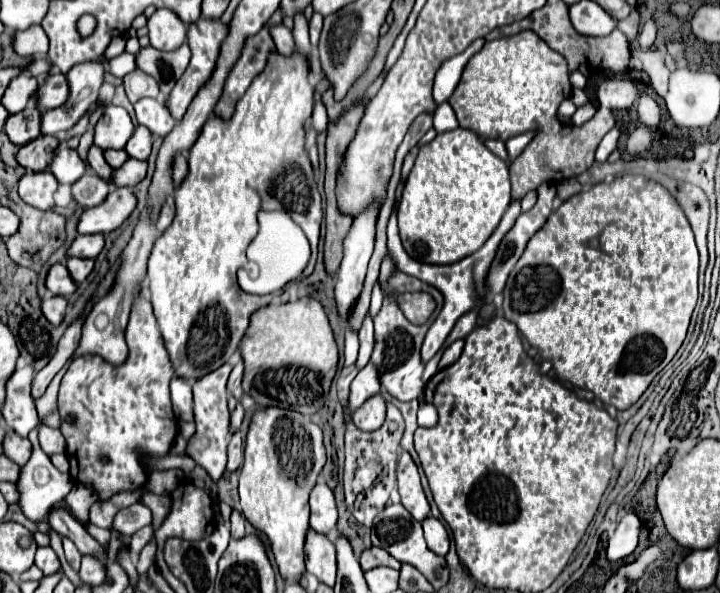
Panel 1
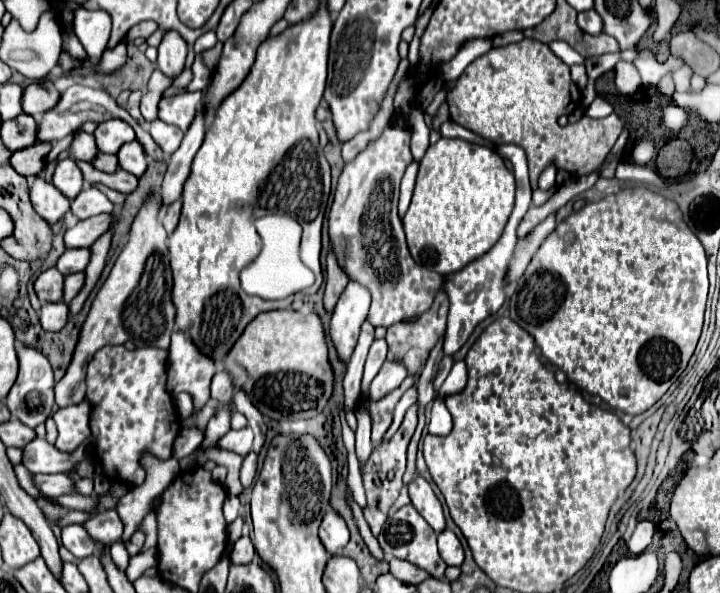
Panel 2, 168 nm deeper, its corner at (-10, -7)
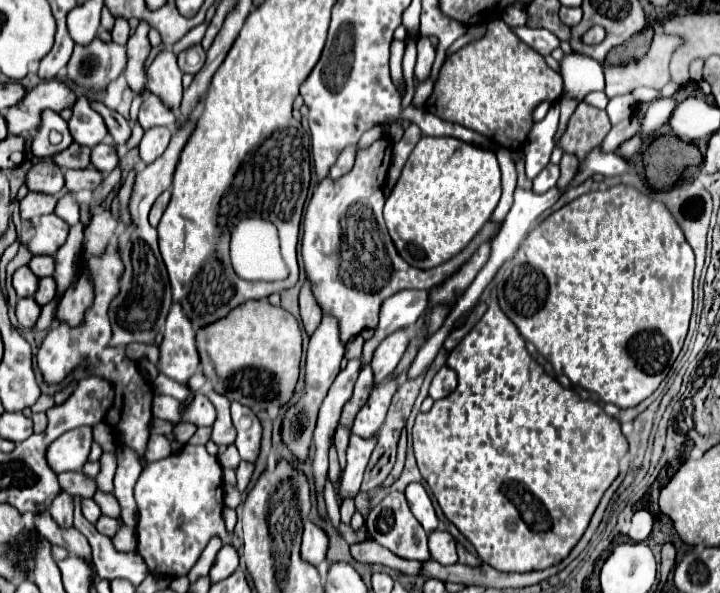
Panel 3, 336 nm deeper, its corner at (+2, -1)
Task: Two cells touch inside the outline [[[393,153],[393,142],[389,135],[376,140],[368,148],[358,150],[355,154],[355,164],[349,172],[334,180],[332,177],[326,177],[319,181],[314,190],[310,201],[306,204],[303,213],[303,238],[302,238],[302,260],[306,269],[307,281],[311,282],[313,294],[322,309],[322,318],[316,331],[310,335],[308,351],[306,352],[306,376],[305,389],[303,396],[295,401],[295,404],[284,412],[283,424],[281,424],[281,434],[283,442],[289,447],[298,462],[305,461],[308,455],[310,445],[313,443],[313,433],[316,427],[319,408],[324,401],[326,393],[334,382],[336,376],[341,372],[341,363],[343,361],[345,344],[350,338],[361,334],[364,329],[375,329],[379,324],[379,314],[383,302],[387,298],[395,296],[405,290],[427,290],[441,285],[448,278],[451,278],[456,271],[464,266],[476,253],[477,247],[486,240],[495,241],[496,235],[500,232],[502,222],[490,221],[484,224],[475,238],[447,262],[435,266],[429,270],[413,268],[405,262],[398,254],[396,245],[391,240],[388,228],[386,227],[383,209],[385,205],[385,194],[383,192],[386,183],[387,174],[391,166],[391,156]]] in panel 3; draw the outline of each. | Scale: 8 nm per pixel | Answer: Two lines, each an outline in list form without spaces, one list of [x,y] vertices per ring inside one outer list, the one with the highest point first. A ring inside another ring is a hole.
[[[389,135],[376,140],[368,148],[358,150],[355,154],[355,164],[349,172],[334,180],[326,177],[319,181],[310,201],[306,204],[303,213],[303,238],[302,238],[302,260],[306,269],[307,281],[311,282],[313,294],[318,301],[323,313],[335,315],[340,324],[340,339],[348,343],[350,338],[361,334],[364,329],[375,329],[379,324],[379,314],[383,302],[387,298],[395,296],[405,290],[427,290],[441,285],[448,278],[451,278],[456,271],[464,266],[476,253],[477,247],[486,240],[495,241],[496,235],[500,232],[502,222],[490,221],[484,224],[475,238],[447,262],[435,266],[429,270],[413,268],[405,262],[398,254],[396,245],[391,240],[388,228],[386,227],[383,209],[385,205],[385,194],[383,192],[387,174],[391,166],[393,153],[393,142]]]
[[[323,313],[320,325],[313,332],[306,352],[306,376],[303,396],[295,401],[295,404],[284,412],[281,434],[283,442],[289,447],[298,462],[305,461],[310,445],[313,443],[313,433],[316,427],[319,408],[324,401],[326,393],[334,382],[336,376],[341,372],[345,344],[340,339],[340,324],[335,315]]]

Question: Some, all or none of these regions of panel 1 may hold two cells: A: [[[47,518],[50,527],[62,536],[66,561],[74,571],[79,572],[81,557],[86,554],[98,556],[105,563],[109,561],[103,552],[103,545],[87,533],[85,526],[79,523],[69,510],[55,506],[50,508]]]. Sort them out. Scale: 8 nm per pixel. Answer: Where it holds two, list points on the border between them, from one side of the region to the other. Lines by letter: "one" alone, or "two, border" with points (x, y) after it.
A: two, border (63, 538), (66, 537), (83, 555)

